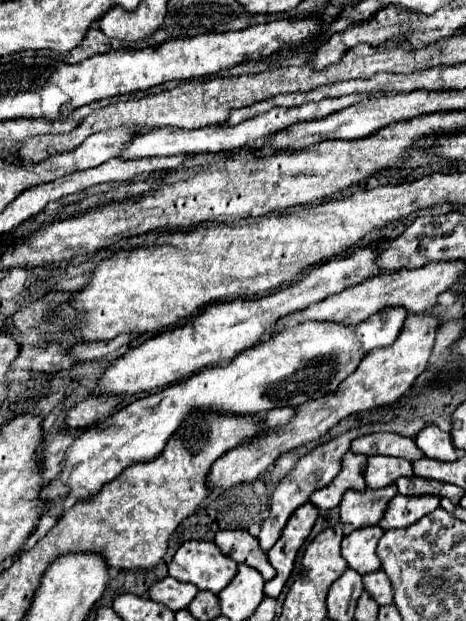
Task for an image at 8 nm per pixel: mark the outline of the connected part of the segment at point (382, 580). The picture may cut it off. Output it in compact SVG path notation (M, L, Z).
M382 569L364 575L364 589L376 599L378 605L392 603L392 587L390 587L390 581Z

